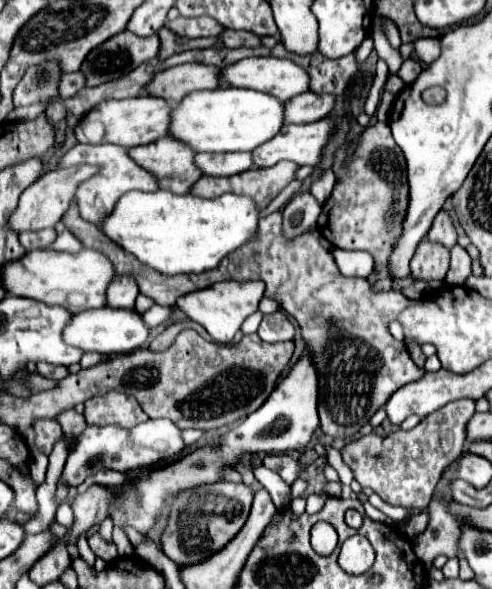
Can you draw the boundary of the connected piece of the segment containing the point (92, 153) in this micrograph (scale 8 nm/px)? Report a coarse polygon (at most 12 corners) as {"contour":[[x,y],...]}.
{"contour":[[76,144],[58,168],[94,164],[80,182],[78,210],[96,224],[130,190],[154,192],[156,178],[128,148]]}

